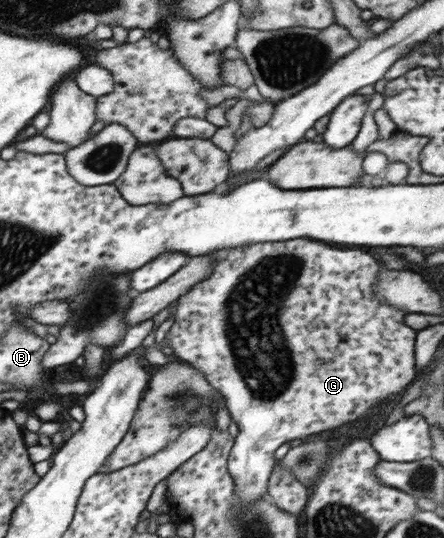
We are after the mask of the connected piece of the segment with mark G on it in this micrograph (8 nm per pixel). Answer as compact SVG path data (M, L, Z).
M296 238L294 240L264 242L263 244L241 245L230 248L212 256L213 272L206 279L193 285L176 300L172 325L165 334L165 342L172 353L182 362L200 370L207 378L210 386L215 386L218 396L222 397L231 421L238 426L234 445L227 458L227 469L235 482L235 501L249 503L258 500L267 491L271 472L274 471L276 452L292 439L305 439L318 435L322 431L338 428L346 423L376 413L387 405L391 405L417 378L418 368L415 365L415 337L417 331L402 323L402 309L386 305L376 296L375 285L378 284L378 264L368 253L358 249L339 249L328 244Z

